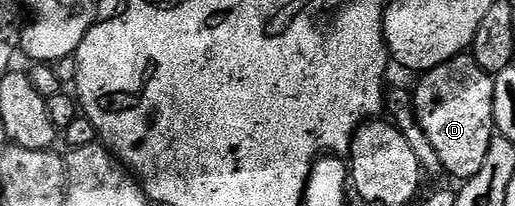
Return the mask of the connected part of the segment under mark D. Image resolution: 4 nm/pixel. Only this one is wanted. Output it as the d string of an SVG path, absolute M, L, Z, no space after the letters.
M473 55L454 56L421 77L418 89L412 92L414 115L424 130L432 150L436 150L443 173L455 176L458 182L480 174L488 146L494 141L494 76L485 72Z

